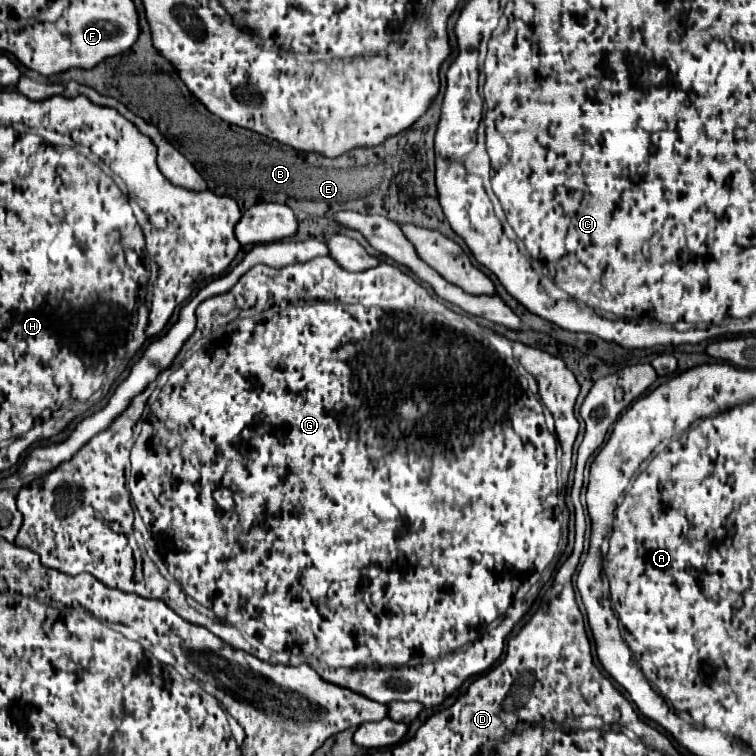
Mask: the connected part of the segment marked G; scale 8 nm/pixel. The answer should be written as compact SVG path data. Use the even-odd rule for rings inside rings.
M325 256L325 258L315 258L315 260L309 260L305 264L293 264L293 266L285 266L285 268L269 268L269 266L253 266L229 292L221 294L221 296L213 296L205 302L199 304L197 308L197 330L195 334L183 344L179 356L175 358L175 364L171 366L175 368L173 374L169 376L167 384L161 388L161 394L157 396L157 400L149 406L149 398L153 391L158 386L158 378L155 379L148 387L139 395L135 396L129 406L125 408L125 412L121 412L107 430L99 432L97 436L93 436L71 460L67 462L61 462L53 472L33 480L29 486L25 486L19 496L17 496L17 508L19 512L23 514L23 526L17 534L17 540L15 544L17 546L25 546L33 552L37 552L41 556L41 564L49 566L49 568L55 568L59 572L65 572L65 574L81 574L81 572L89 572L93 574L99 582L103 582L105 586L109 588L117 588L121 592L131 592L131 594L137 594L137 596L145 596L145 598L155 598L155 600L165 600L165 604L169 604L169 608L173 608L173 612L177 612L179 616L185 616L185 620L189 620L191 624L197 624L197 626L203 626L203 628L209 628L209 632L213 632L215 636L219 636L221 640L233 644L233 648L241 648L253 656L257 656L259 660L265 660L269 664L309 664L323 680L329 680L331 684L341 684L343 688L349 688L349 690L355 690L371 700L377 700L381 704L389 704L389 702L421 702L425 706L439 706L445 698L449 698L453 692L457 692L463 682L475 674L481 674L485 670L489 670L497 660L499 656L503 654L503 648L505 648L505 640L507 636L513 632L515 624L529 612L531 604L533 604L533 598L527 598L529 594L529 588L535 580L535 574L537 572L543 572L543 569L547 568L549 564L555 559L559 553L559 558L564 553L565 548L568 543L568 523L569 523L569 510L566 507L565 500L563 500L563 506L557 508L557 498L559 498L559 484L557 484L557 454L561 454L561 468L565 468L565 472L568 474L573 466L572 462L572 450L573 444L577 438L579 432L579 420L575 418L575 400L579 396L579 382L575 378L575 374L567 368L567 364L557 358L557 356L551 356L549 352L543 352L541 348L531 348L518 341L507 341L503 335L493 332L490 328L479 328L477 322L473 322L471 318L467 318L465 314L461 312L451 312L447 306L443 306L439 300L435 300L427 288L423 284L419 284L409 272L401 270L399 266L395 264L387 264L387 262L381 262L379 266L375 268L369 268L365 272L347 272L345 268L341 268L337 264L337 260ZM451 332L455 332L457 336L457 344L445 344L445 336L449 336ZM445 364L451 364L453 370L461 370L461 376L463 376L463 370L465 370L465 376L475 376L477 374L477 392L471 390L467 396L465 396L465 388L461 388L461 384L457 384L457 380L453 380L453 372L445 372ZM187 450L191 456L181 456L181 452ZM131 462L131 472L129 472L129 490L127 489L127 482L125 482L125 476L127 476L127 466ZM129 504L135 504L135 508L141 508L137 510L141 514L141 520L145 522L147 530L151 532L151 538L155 542L155 552L151 548L139 548L137 552L133 552L135 544L137 544L137 536L129 536L129 532L125 532L125 528L121 528L121 512L129 512ZM183 594L193 598L195 602L183 602Z

